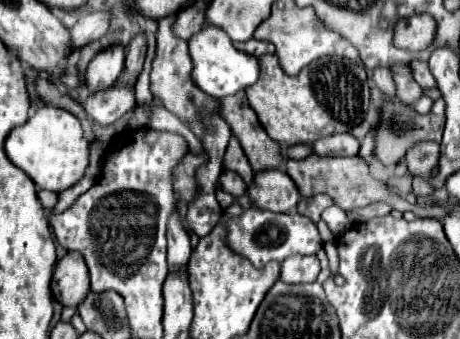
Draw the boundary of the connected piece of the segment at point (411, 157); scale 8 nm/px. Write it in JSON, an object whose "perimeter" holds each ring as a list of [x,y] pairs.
{"perimeter":[[[422,142],[422,146],[414,146],[414,150],[406,152],[408,170],[412,170],[414,176],[426,178],[430,170],[438,164],[438,152],[440,146],[436,142]]]}

